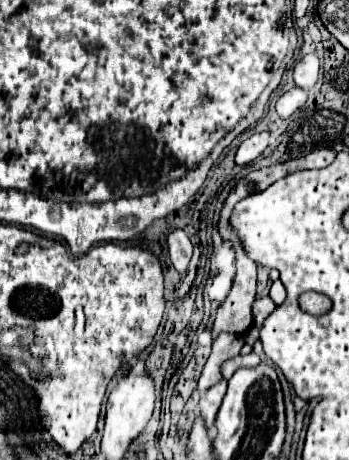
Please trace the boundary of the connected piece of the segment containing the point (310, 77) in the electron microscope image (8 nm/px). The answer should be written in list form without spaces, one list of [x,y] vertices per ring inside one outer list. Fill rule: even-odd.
[[[306,54],[296,66],[294,66],[294,82],[296,86],[310,90],[316,80],[318,80],[318,72],[320,72],[320,60],[316,54]]]

